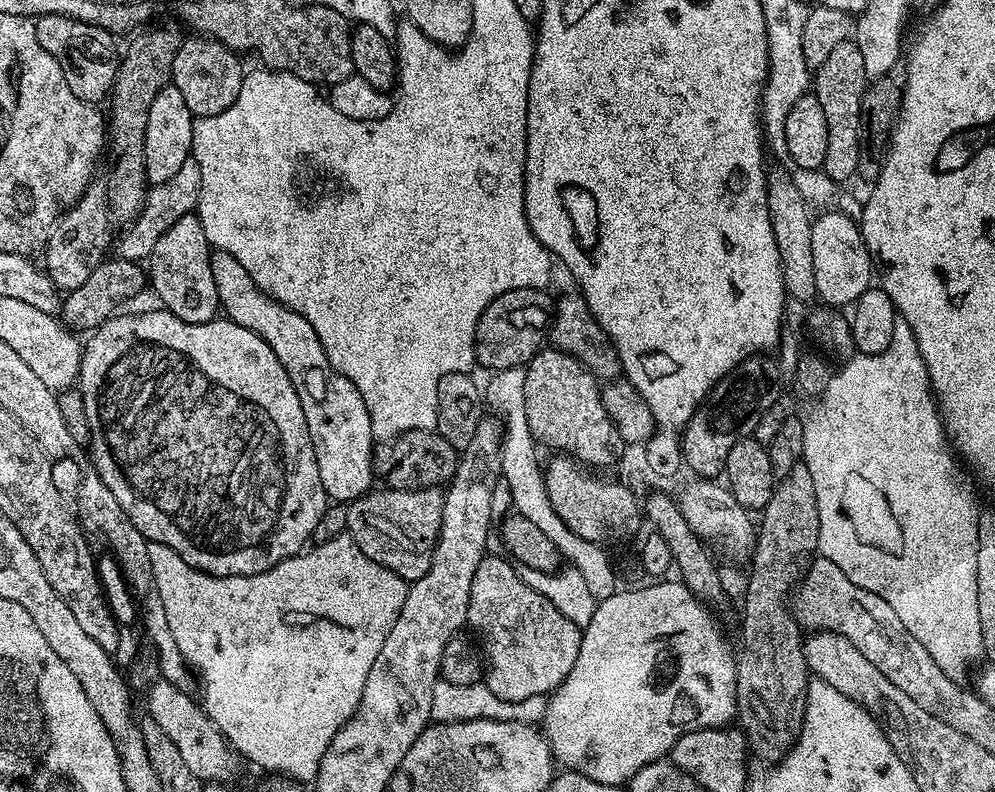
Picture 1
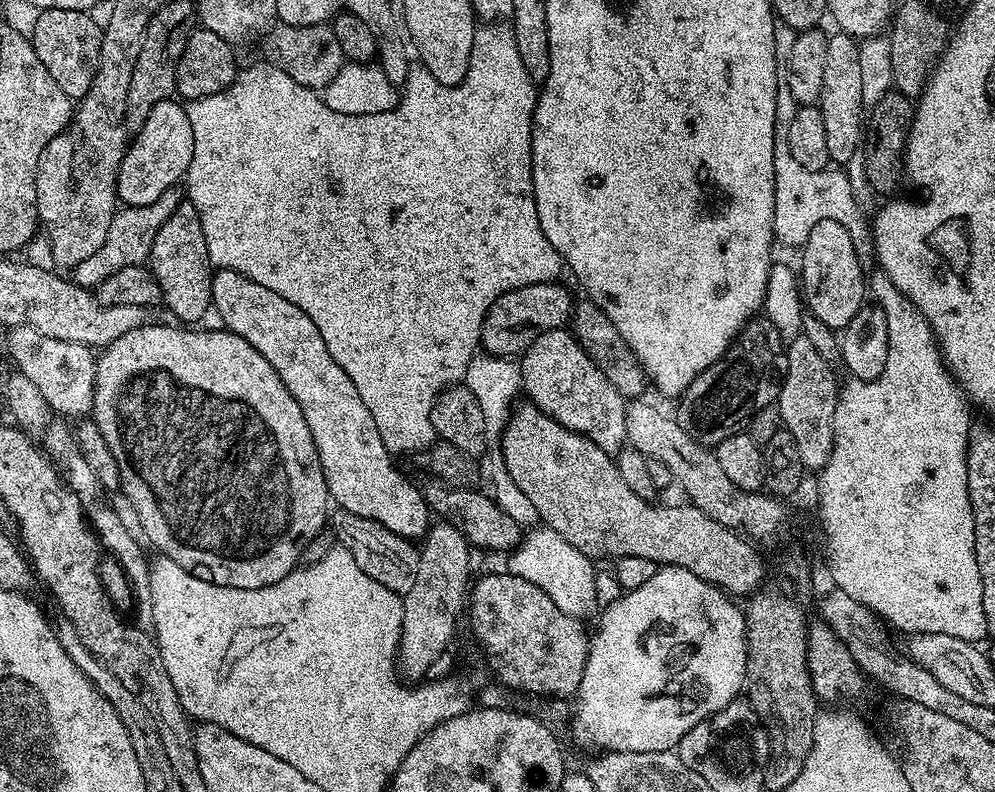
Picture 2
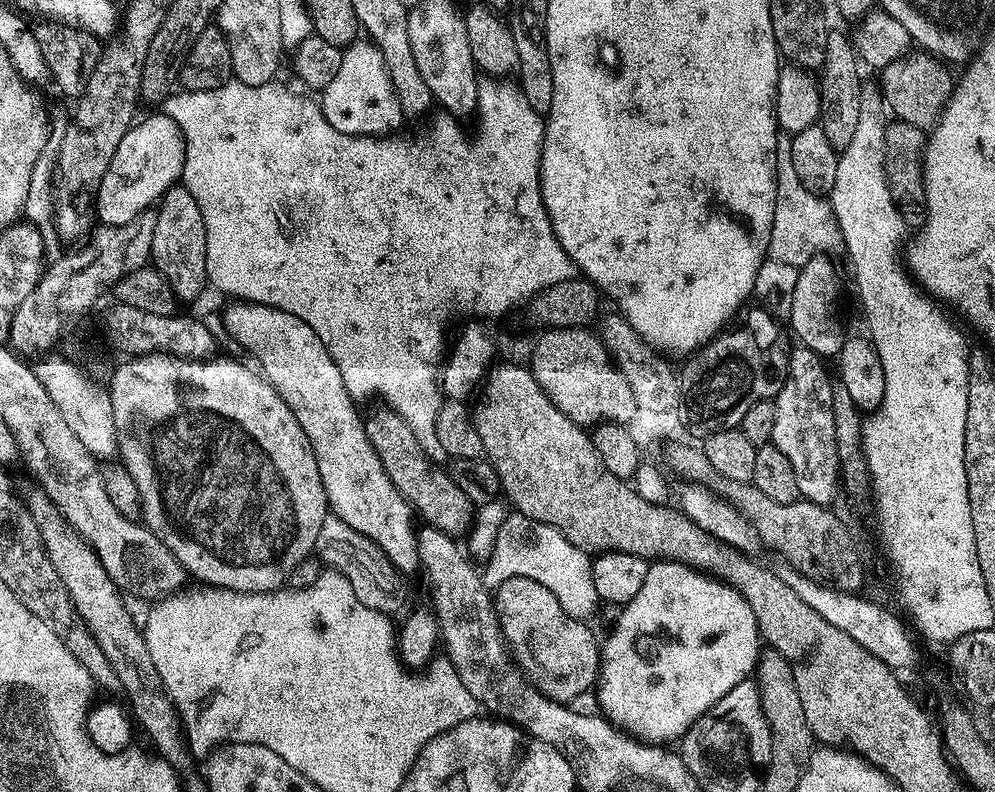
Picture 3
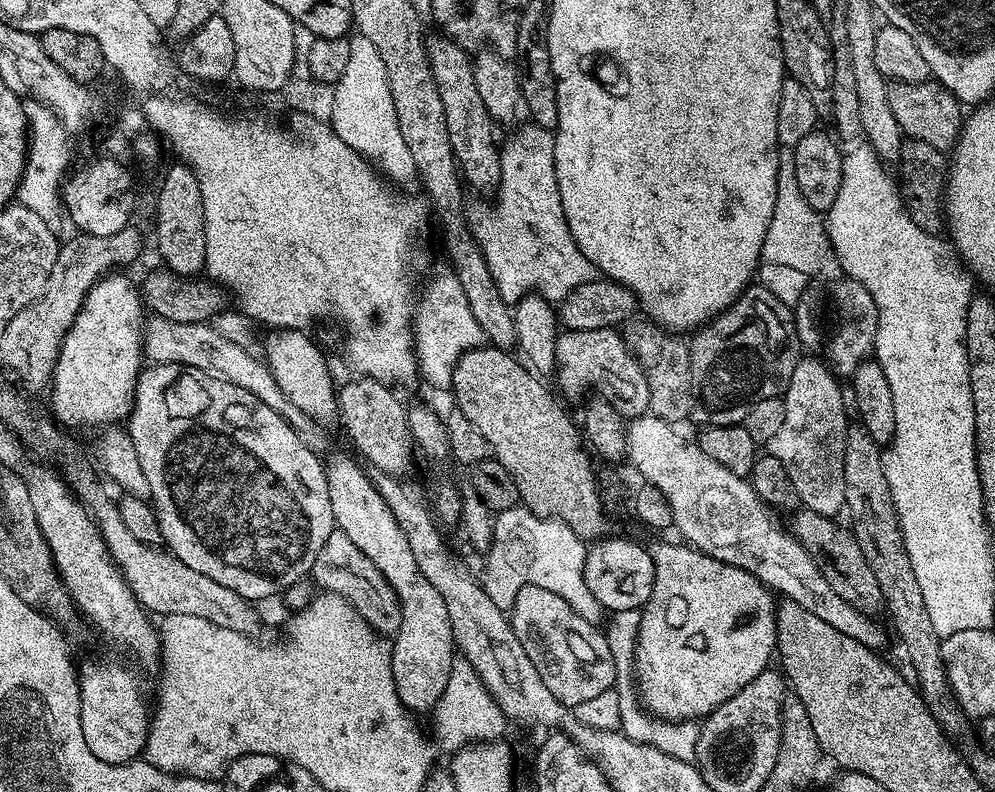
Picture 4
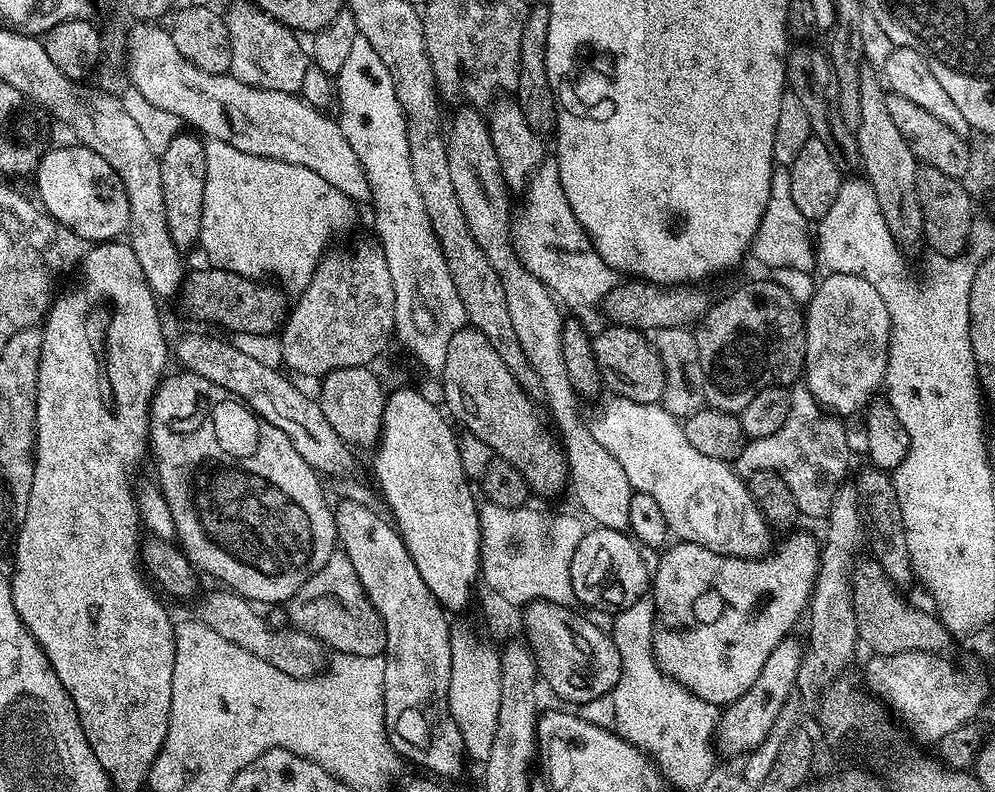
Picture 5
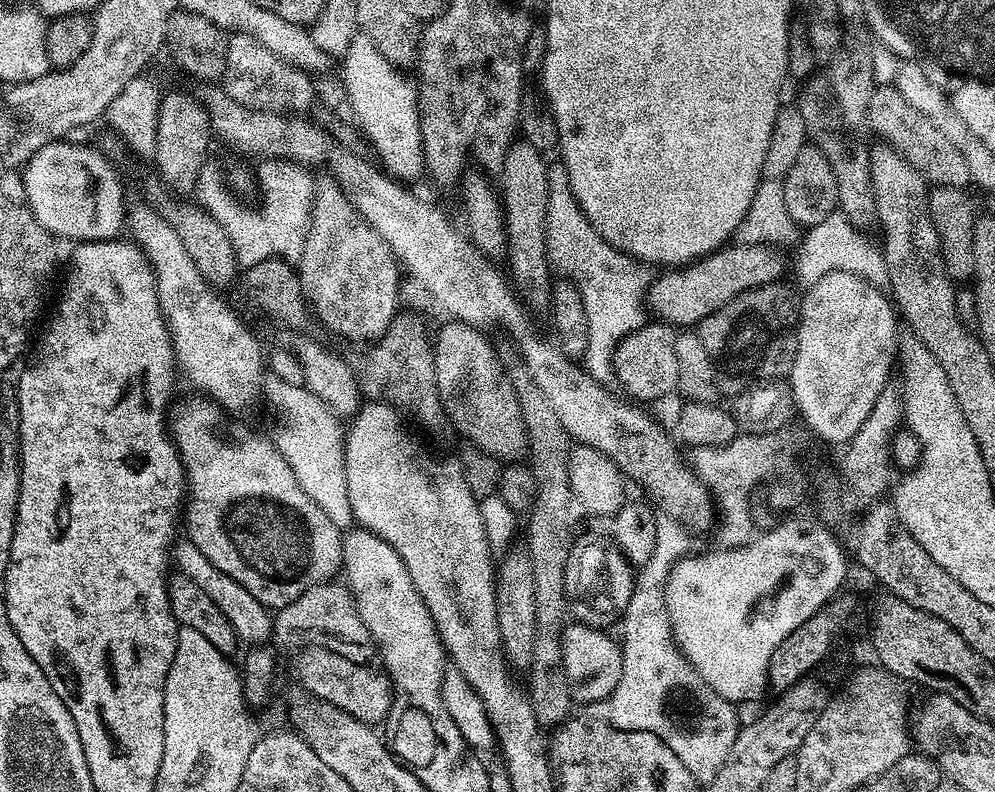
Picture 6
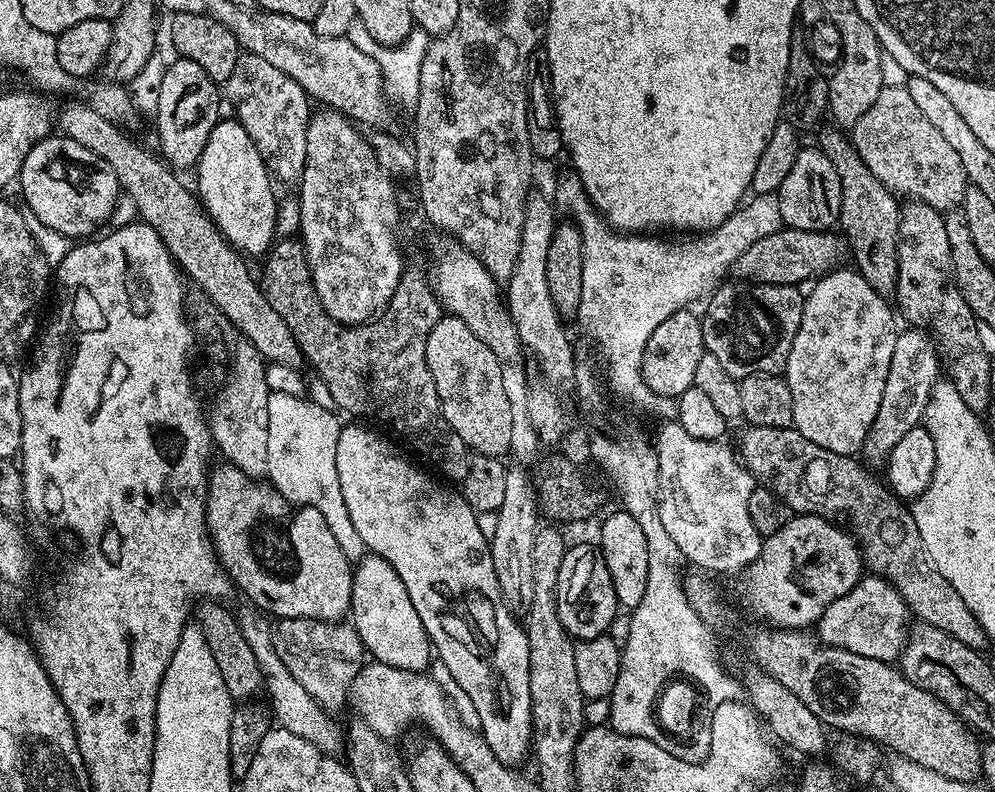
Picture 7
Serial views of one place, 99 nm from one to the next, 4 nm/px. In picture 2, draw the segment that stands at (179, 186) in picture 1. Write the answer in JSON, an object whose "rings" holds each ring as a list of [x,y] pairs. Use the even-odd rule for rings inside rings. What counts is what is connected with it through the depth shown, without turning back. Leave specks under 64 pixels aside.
{"rings":[[[175,187],[158,194],[150,206],[121,207],[110,222],[110,230],[106,230],[106,242],[102,242],[102,246],[98,246],[98,250],[94,250],[86,262],[80,262],[76,268],[71,269],[71,279],[83,288],[95,290],[102,282],[106,282],[106,278],[110,278],[110,274],[118,274],[118,270],[126,266],[143,265],[154,246],[154,234],[158,234],[162,222],[174,214],[181,202],[181,189]]]}

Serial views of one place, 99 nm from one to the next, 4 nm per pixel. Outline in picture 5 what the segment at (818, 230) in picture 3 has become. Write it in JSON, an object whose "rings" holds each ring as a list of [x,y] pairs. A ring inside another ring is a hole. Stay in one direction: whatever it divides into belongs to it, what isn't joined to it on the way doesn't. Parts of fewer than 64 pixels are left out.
{"rings":[[[777,167],[772,173],[770,198],[766,202],[766,214],[754,234],[750,252],[753,257],[756,255],[757,262],[765,264],[765,269],[768,270],[776,267],[786,267],[787,269],[797,269],[811,273],[817,267],[814,232],[810,227],[810,221],[800,213],[798,206],[794,206],[794,198],[790,194],[790,174],[787,167]]]}

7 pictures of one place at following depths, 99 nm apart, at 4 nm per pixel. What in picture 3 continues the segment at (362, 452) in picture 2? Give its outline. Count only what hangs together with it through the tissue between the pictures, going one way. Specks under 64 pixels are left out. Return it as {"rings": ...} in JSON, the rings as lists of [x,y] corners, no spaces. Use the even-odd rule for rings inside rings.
{"rings":[[[237,299],[229,304],[232,305],[224,312],[224,328],[257,360],[255,363],[264,379],[275,386],[286,406],[294,410],[298,426],[306,430],[306,438],[310,438],[310,446],[318,462],[318,474],[322,474],[322,486],[328,495],[330,512],[358,530],[358,534],[374,541],[400,572],[411,574],[415,568],[419,569],[420,541],[417,525],[412,525],[414,509],[396,489],[394,482],[390,480],[390,474],[382,466],[382,458],[374,450],[364,429],[365,417],[360,416],[356,409],[359,408],[357,401],[353,400],[350,390],[346,390],[342,373],[338,371],[338,366],[334,366],[334,358],[330,358],[322,338],[318,338],[318,334],[314,334],[314,330],[310,330],[310,326],[306,326],[302,318],[286,310],[278,310],[265,304],[252,304],[249,300]]]}

